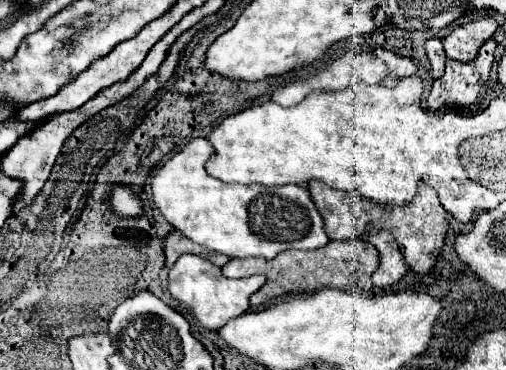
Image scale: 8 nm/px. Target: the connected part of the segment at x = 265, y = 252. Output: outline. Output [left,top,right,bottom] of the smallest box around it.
[151,138,329,258]

